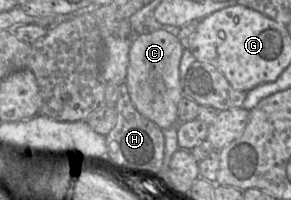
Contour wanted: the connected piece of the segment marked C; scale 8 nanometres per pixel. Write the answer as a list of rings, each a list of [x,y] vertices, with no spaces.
[[[166,30],[146,31],[131,40],[125,85],[135,108],[161,129],[176,126],[178,104],[183,97],[179,65],[183,46],[176,35]]]

